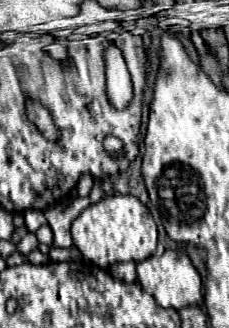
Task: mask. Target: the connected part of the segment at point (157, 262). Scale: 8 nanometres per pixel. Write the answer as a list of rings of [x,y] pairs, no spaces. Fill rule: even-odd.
[[[167,249],[161,257],[151,255],[145,261],[137,263],[137,283],[147,291],[149,295],[155,297],[157,305],[161,307],[173,307],[173,309],[183,309],[189,305],[197,305],[203,295],[201,295],[201,277],[197,269],[193,267],[191,259],[183,251],[173,251]]]

